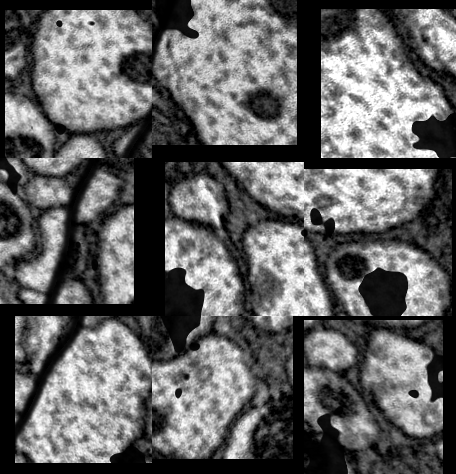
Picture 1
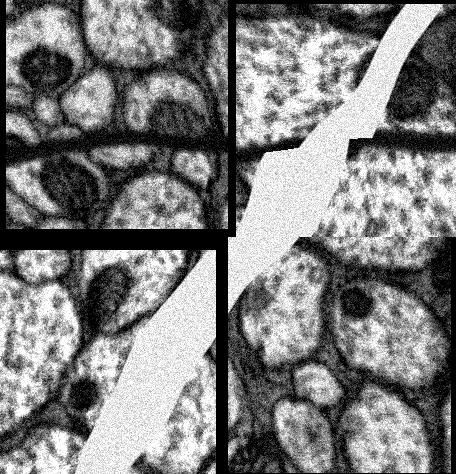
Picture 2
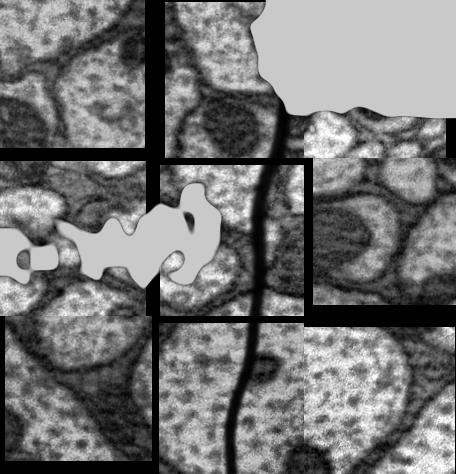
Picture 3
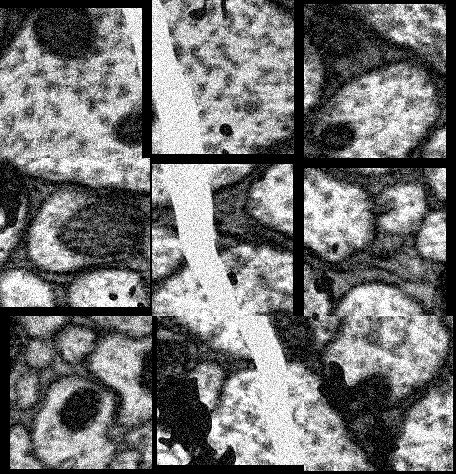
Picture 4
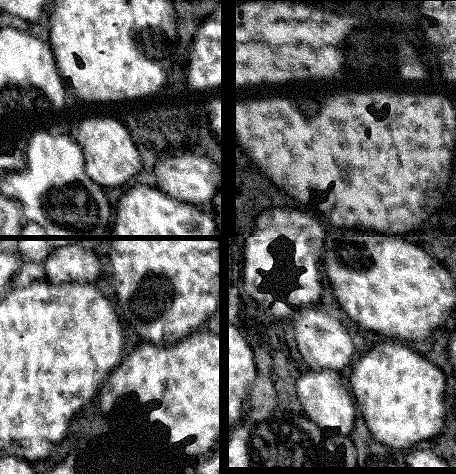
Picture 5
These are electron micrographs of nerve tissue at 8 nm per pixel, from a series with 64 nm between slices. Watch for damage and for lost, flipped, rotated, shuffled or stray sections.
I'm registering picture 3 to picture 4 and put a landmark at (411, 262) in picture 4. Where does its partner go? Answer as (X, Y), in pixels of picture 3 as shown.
(73, 192)

